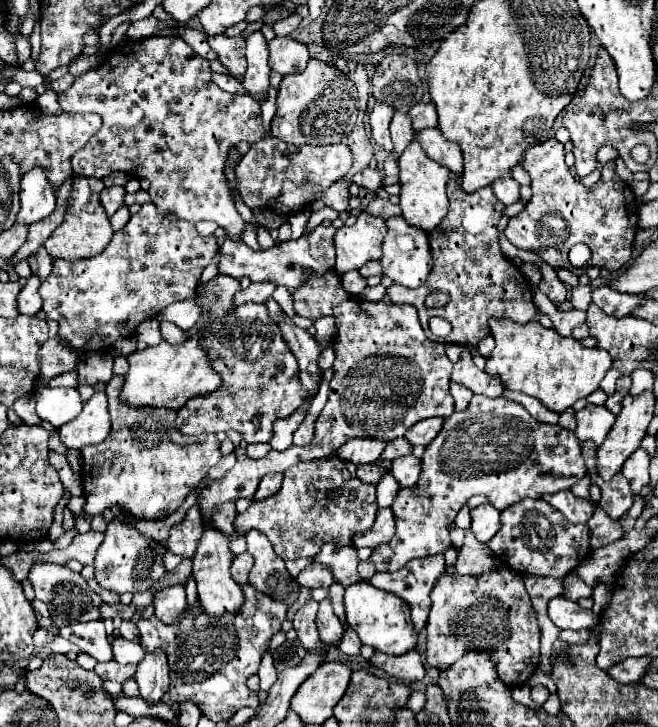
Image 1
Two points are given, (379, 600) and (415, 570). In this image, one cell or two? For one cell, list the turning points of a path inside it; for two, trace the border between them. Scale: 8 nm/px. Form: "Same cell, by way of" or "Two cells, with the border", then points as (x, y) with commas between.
Two cells, with the border (367, 580), (370, 585), (388, 591), (388, 593), (393, 593), (408, 604), (414, 629), (418, 634)

